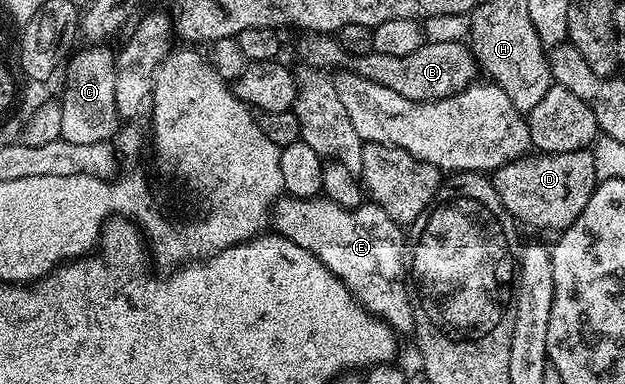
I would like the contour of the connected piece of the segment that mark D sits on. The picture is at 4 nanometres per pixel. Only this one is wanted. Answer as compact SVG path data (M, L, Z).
M586 149L558 155L526 153L492 172L491 182L507 213L518 224L526 223L541 231L560 233L573 224L583 209L587 209L587 201L591 201L591 193L595 193L599 180L593 152Z

